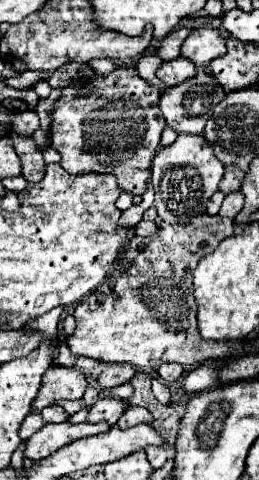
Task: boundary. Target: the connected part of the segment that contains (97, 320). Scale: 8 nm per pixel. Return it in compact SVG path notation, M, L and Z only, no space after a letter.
M197 215L187 225L169 225L161 223L157 233L153 237L133 237L125 251L121 253L121 259L115 267L115 289L109 285L103 285L101 291L91 293L91 297L85 297L77 309L75 309L75 321L77 327L73 335L69 335L65 341L73 355L85 355L93 357L97 361L105 363L129 363L137 369L159 369L163 363L181 363L197 367L207 359L227 359L229 355L237 355L241 351L239 347L231 347L225 341L205 341L201 339L197 331L197 305L193 297L193 269L197 267L199 259L207 253L211 253L225 237L229 237L235 231L233 221L227 217L211 217L211 215Z

